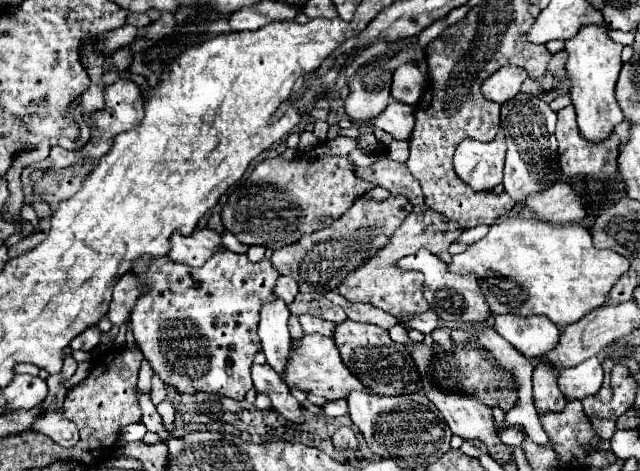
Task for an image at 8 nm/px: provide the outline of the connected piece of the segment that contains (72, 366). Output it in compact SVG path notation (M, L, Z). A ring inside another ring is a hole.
M67 356L61 372L47 378L49 394L39 404L39 406L43 406L43 412L35 418L35 422L29 428L33 432L51 436L57 444L61 444L65 448L73 448L79 442L77 426L63 414L63 402L65 402L65 394L67 394L65 382L75 374L75 370L77 370L77 362L73 360L73 356Z

